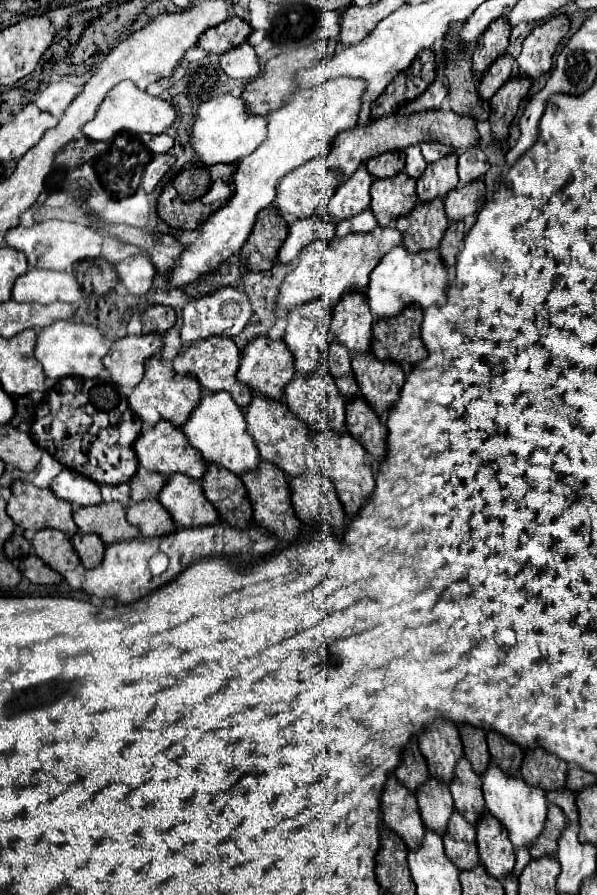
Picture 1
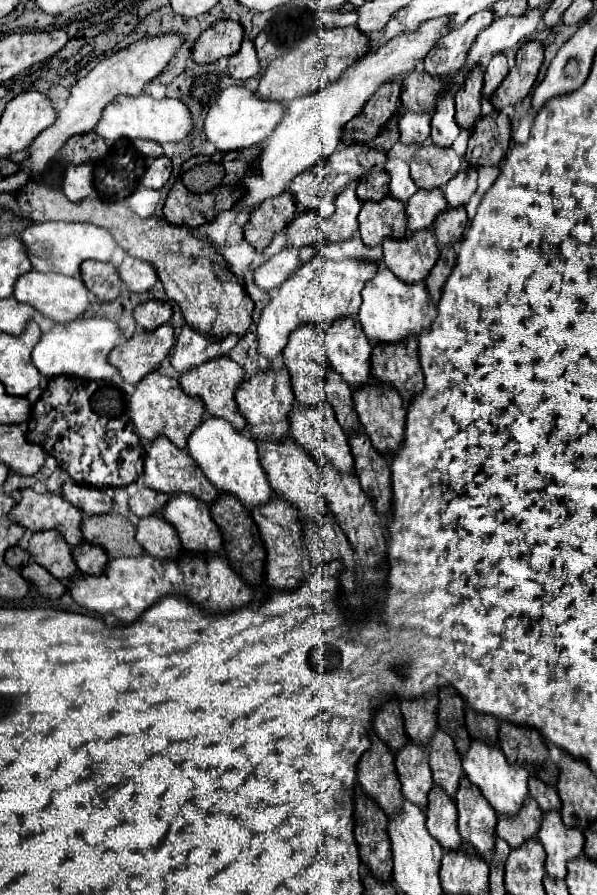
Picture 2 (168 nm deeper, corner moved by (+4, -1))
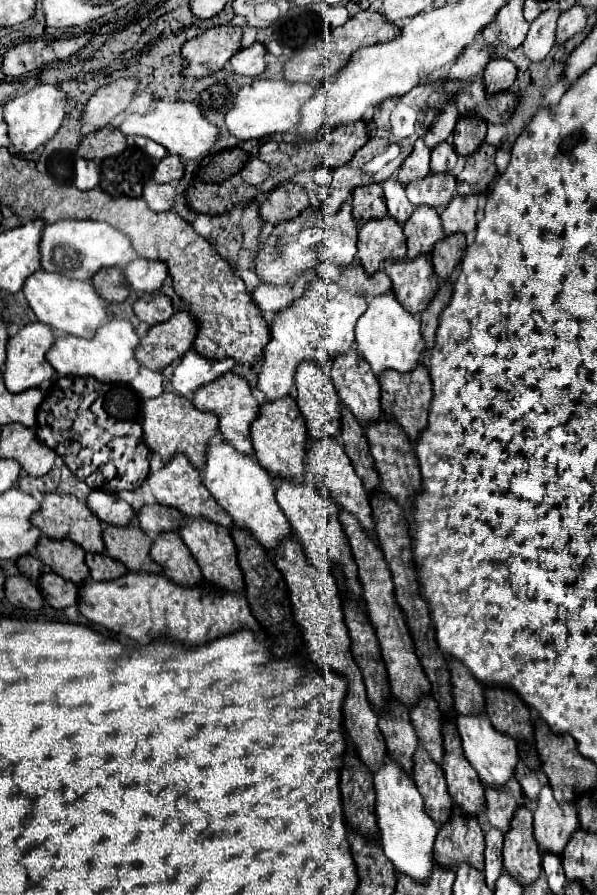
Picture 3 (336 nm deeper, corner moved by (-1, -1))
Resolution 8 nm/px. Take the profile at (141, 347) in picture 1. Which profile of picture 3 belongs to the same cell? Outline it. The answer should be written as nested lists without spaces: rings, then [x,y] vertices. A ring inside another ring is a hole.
[[[177,312],[171,320],[153,326],[135,348],[135,358],[147,370],[163,370],[179,360],[193,344],[197,334],[195,320],[189,312]]]

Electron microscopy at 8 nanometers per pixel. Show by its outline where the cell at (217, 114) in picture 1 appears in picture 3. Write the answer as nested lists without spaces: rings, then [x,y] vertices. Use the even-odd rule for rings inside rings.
[[[253,80],[251,84],[243,86],[237,92],[233,108],[225,116],[227,130],[237,140],[259,140],[271,134],[285,134],[293,132],[299,122],[301,106],[315,94],[311,84],[291,84],[287,80]]]

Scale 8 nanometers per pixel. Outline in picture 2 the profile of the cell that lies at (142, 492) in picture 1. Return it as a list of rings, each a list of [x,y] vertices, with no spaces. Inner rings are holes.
[[[142,488],[136,496],[130,498],[130,512],[136,514],[138,518],[146,518],[152,514],[160,514],[162,508],[168,504],[168,494],[154,492],[150,488]]]

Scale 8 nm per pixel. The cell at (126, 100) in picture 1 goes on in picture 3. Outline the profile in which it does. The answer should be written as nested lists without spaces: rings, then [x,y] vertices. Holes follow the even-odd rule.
[[[153,100],[145,112],[125,114],[123,122],[119,124],[119,130],[127,136],[127,140],[133,140],[135,136],[147,136],[157,144],[165,146],[169,154],[177,154],[185,160],[195,160],[199,156],[205,156],[213,148],[219,134],[219,130],[209,120],[203,118],[201,110],[193,102],[185,102],[185,100],[177,100],[177,102]]]

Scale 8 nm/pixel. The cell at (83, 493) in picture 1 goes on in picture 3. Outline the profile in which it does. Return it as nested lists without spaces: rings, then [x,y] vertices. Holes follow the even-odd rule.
[[[93,490],[87,498],[85,498],[89,510],[105,524],[111,526],[127,526],[131,522],[133,516],[133,508],[117,498],[115,494],[105,494],[101,490]]]

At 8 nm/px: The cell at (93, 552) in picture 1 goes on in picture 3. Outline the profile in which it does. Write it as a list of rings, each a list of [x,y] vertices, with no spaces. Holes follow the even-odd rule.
[[[87,552],[85,562],[91,570],[93,580],[115,580],[127,572],[127,568],[121,562],[111,560],[107,554],[89,554]]]

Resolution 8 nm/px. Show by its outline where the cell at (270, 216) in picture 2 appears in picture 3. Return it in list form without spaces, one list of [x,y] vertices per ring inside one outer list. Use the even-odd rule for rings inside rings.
[[[293,182],[279,184],[273,192],[269,192],[267,200],[259,206],[259,216],[263,222],[277,226],[281,220],[297,218],[309,206],[307,192]]]

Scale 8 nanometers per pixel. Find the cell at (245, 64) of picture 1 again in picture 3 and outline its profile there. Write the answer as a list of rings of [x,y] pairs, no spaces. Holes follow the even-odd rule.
[[[253,42],[251,46],[239,50],[231,58],[233,72],[237,72],[241,76],[259,76],[265,70],[263,56],[265,56],[265,46],[261,42]]]

